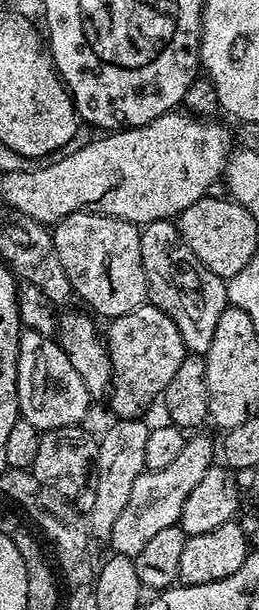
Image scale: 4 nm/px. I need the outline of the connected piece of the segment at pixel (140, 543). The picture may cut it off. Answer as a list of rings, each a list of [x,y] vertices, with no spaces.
[[[194,434],[187,439],[184,450],[180,450],[176,462],[164,466],[164,470],[143,471],[142,475],[136,478],[136,482],[132,482],[132,495],[128,498],[124,510],[120,510],[120,518],[116,518],[108,541],[109,547],[114,547],[113,551],[117,555],[133,558],[140,554],[140,550],[144,550],[145,544],[155,534],[160,534],[160,530],[168,530],[181,521],[188,494],[196,490],[200,478],[208,474],[216,460],[215,441],[213,444],[208,437],[198,435],[202,434]]]

